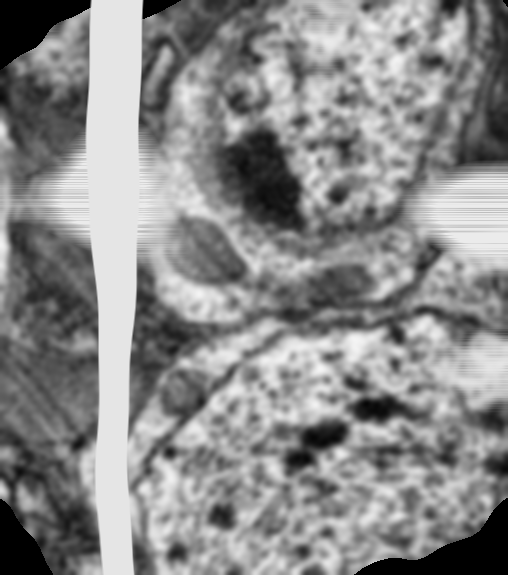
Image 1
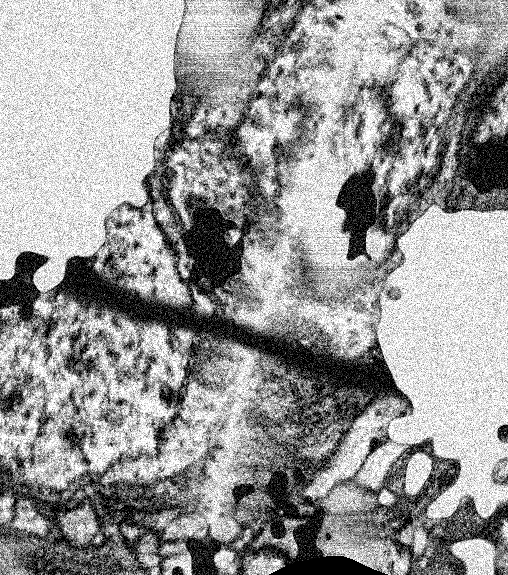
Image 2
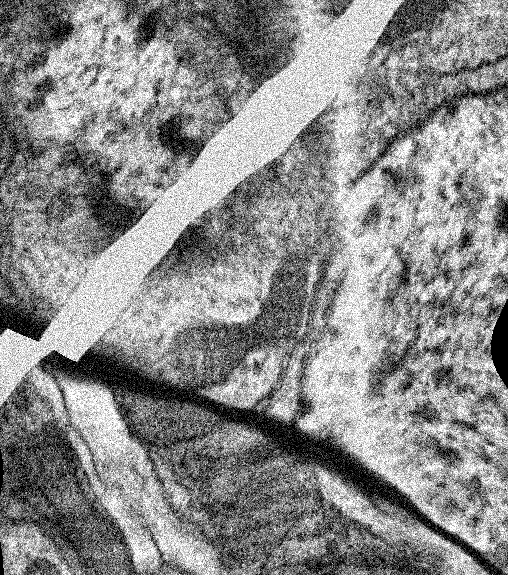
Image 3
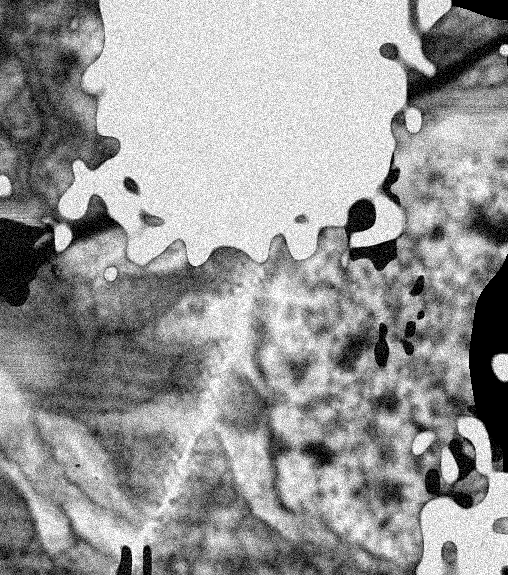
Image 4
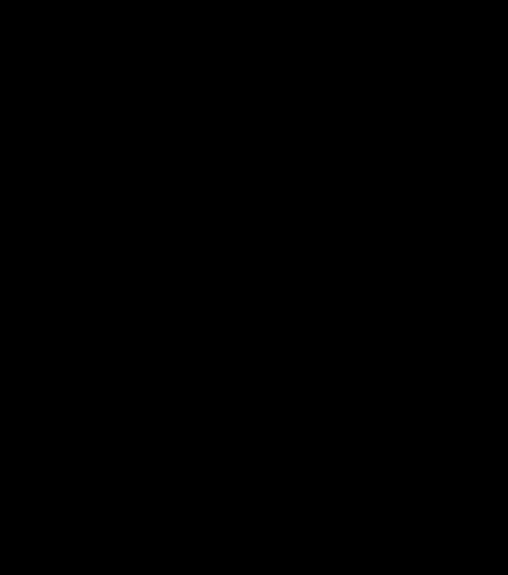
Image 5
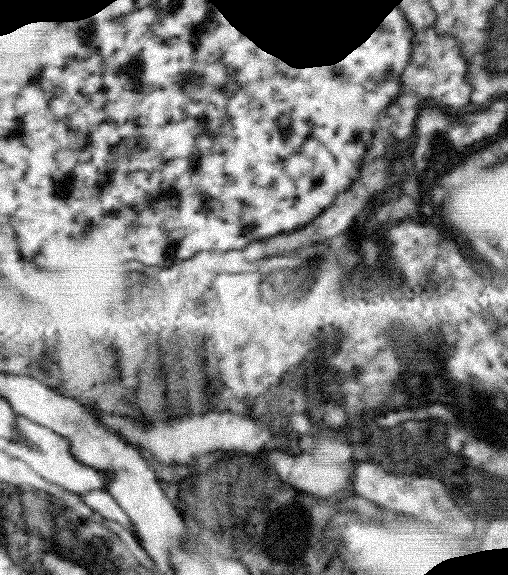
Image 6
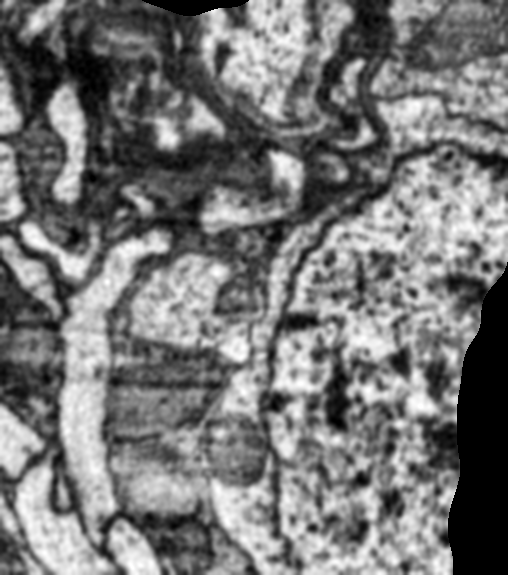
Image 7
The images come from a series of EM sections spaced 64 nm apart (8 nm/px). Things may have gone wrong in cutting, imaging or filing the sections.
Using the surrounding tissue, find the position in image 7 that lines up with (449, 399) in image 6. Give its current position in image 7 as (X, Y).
(90, 132)

